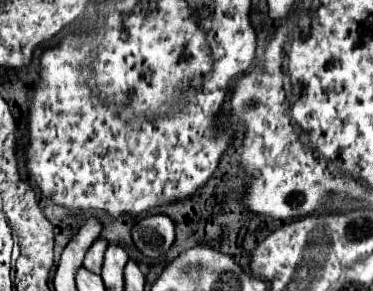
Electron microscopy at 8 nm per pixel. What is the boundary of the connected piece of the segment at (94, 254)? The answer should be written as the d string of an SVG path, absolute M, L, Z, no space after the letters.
M97 240L91 248L89 248L89 252L85 254L85 268L89 270L89 272L95 272L95 274L101 274L101 266L103 266L103 252L107 250L107 242L105 240Z

